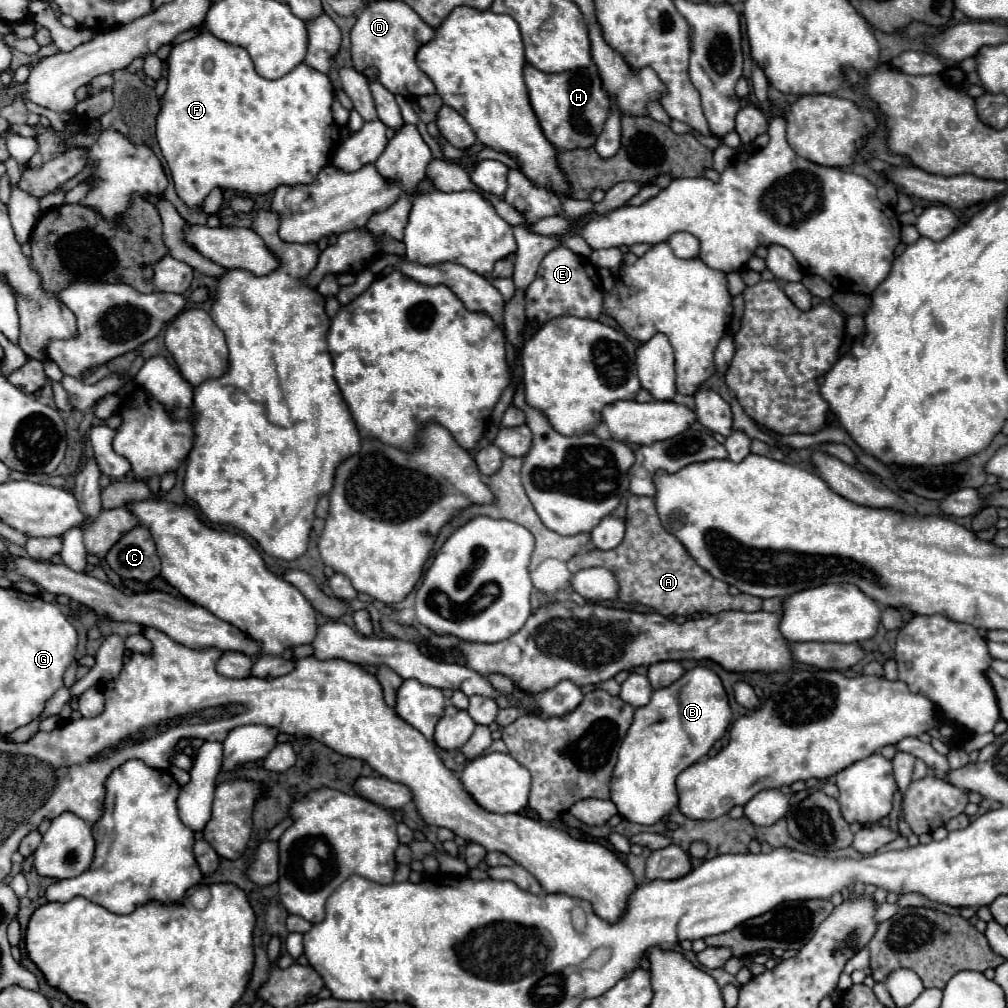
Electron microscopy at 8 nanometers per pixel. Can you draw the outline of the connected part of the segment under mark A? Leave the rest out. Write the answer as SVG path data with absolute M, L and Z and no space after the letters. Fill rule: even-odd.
M629 496L627 500L627 534L623 542L613 550L591 550L579 552L569 562L567 568L571 572L579 572L581 568L607 568L617 584L617 602L621 604L641 604L653 608L663 616L691 616L695 612L719 614L723 610L743 610L757 612L761 610L761 598L749 594L729 594L729 586L723 580L713 578L707 570L703 570L687 552L687 548L667 532L655 508L655 500L647 496Z

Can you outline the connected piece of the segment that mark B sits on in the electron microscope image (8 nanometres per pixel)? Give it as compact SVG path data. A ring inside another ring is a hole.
M697 666L689 672L685 672L683 678L679 678L679 682L673 682L667 688L655 690L651 702L647 706L635 710L633 724L627 730L625 740L621 742L617 764L615 764L611 780L609 780L611 802L617 806L619 814L625 820L643 824L643 826L651 826L651 824L657 824L659 820L663 820L679 804L679 794L677 794L677 786L675 786L677 776L685 768L689 768L691 764L695 764L697 760L707 756L709 748L715 744L715 740L719 740L725 734L729 724L731 724L731 708L727 710L727 694L723 690L719 676L713 674L709 668Z

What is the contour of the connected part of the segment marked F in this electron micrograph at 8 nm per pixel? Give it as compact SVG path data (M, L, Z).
M203 30L201 34L197 34L195 38L181 42L173 48L171 52L171 60L169 60L169 76L167 76L167 92L161 98L161 108L159 108L159 116L157 116L157 124L155 124L155 136L161 148L163 158L167 160L167 166L171 170L171 178L175 184L175 192L177 196L189 206L189 208L199 208L203 204L203 200L209 196L209 192L213 188L219 190L237 190L237 192L247 192L247 194L267 194L271 190L275 190L277 186L297 186L297 184L313 184L319 176L319 172L329 164L335 148L339 146L339 126L335 124L333 116L331 116L331 104L333 104L333 88L329 78L325 78L321 72L309 68L307 64L299 64L295 70L291 70L289 74L285 74L283 78L277 80L267 80L263 76L257 74L251 56L247 54L245 48L223 42L219 38L215 38L213 34L209 34L207 30Z

